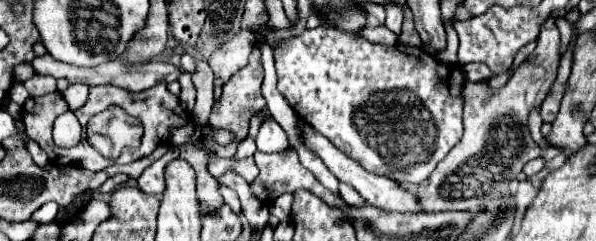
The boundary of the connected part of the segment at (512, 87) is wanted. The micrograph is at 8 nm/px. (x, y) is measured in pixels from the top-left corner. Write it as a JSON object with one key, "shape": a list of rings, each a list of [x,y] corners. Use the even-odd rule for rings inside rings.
{"shape":[[[549,17],[541,25],[537,47],[507,81],[501,91],[489,91],[487,83],[465,83],[465,135],[457,147],[449,151],[435,171],[423,183],[399,183],[401,189],[413,193],[419,199],[423,211],[469,211],[477,209],[483,197],[503,197],[509,191],[509,181],[517,179],[523,165],[539,157],[539,145],[533,141],[527,117],[533,109],[539,109],[553,85],[561,61],[561,41],[557,29],[557,17]]]}

